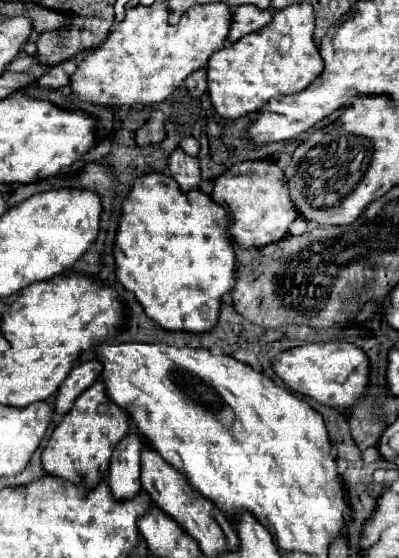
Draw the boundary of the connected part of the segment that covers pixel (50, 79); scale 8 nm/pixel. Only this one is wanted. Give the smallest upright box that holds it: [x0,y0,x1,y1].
[39,59,79,89]

